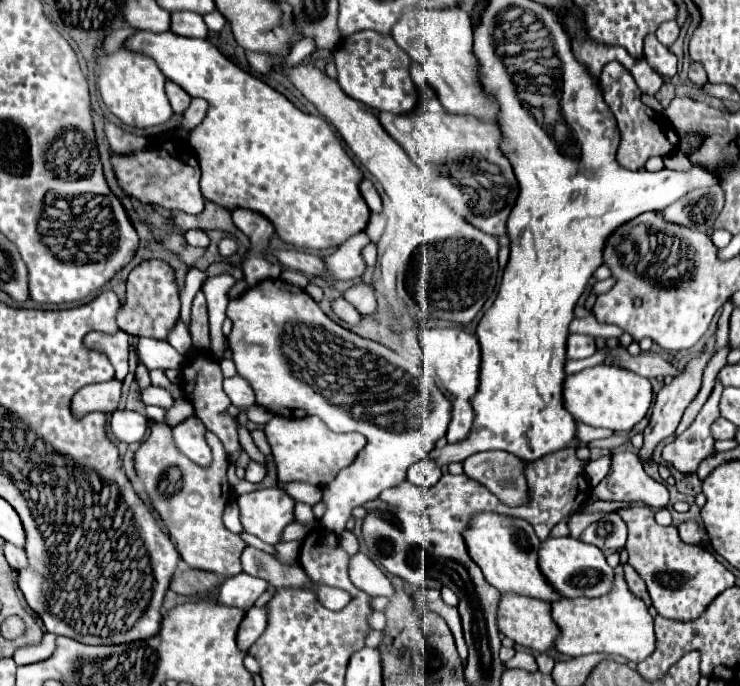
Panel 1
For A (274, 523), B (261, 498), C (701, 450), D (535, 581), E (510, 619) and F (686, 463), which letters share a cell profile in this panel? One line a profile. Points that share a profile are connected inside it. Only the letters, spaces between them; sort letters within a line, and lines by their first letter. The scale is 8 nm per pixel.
A B
C F
D
E

